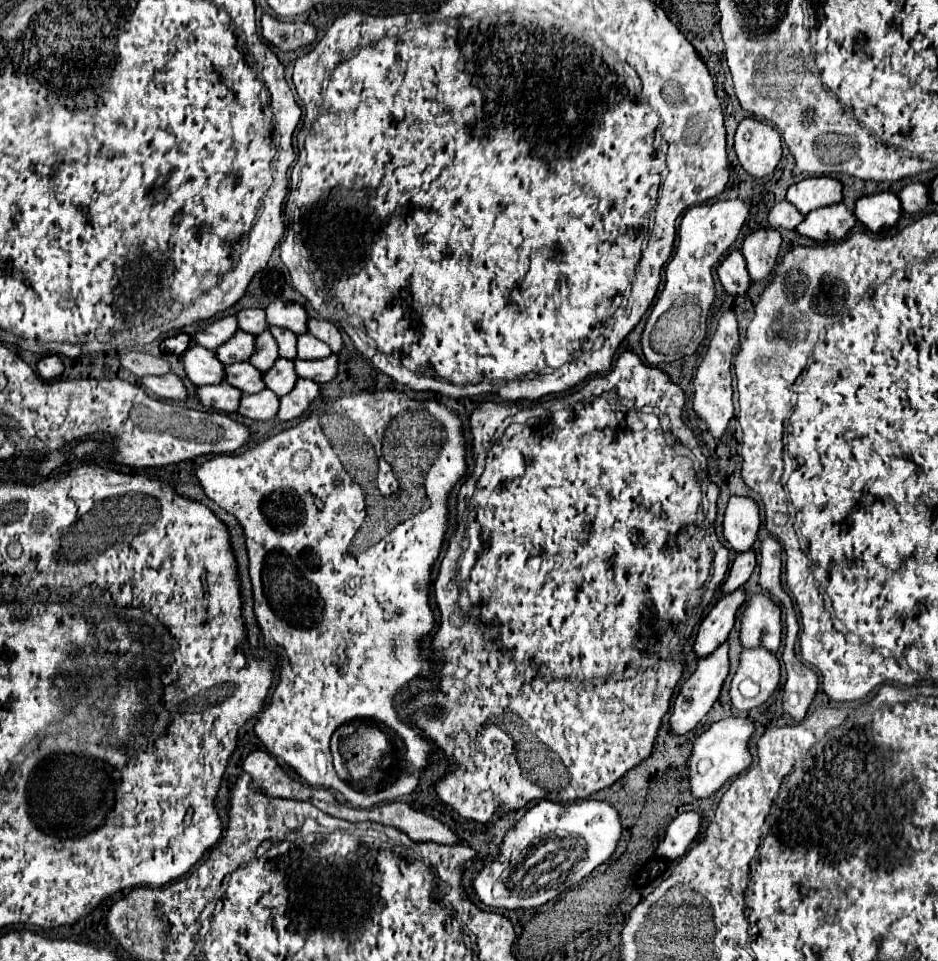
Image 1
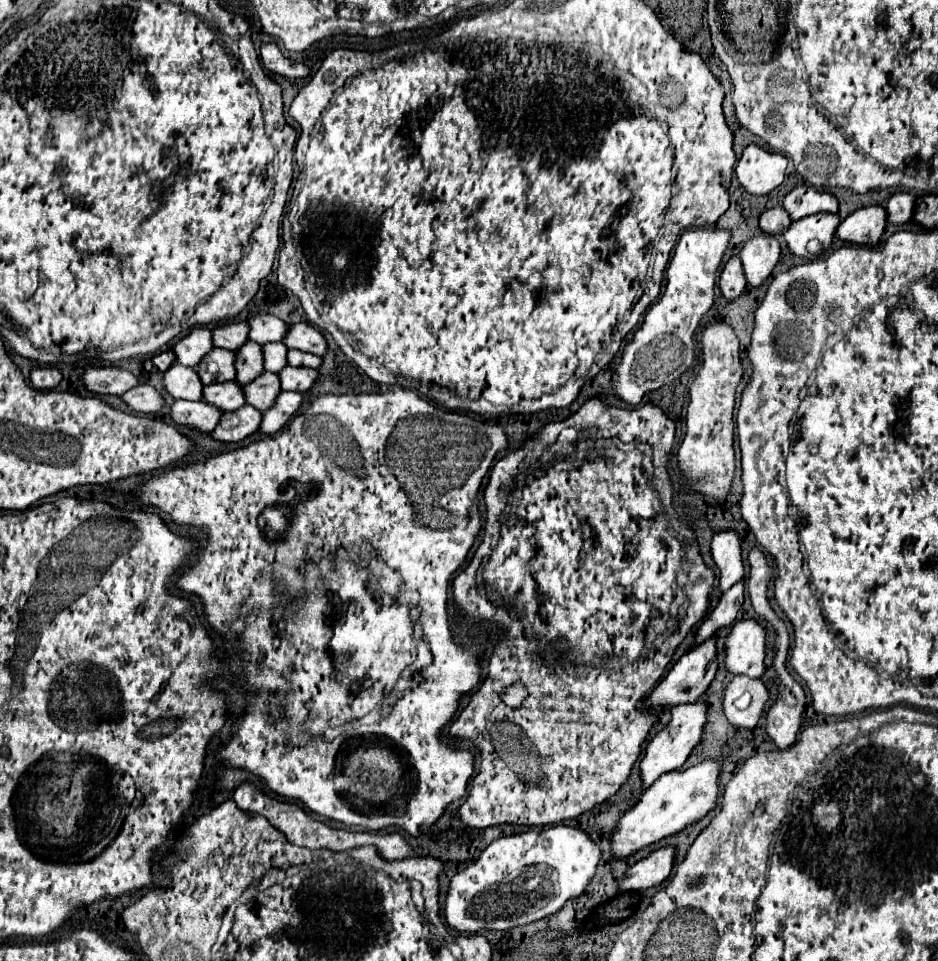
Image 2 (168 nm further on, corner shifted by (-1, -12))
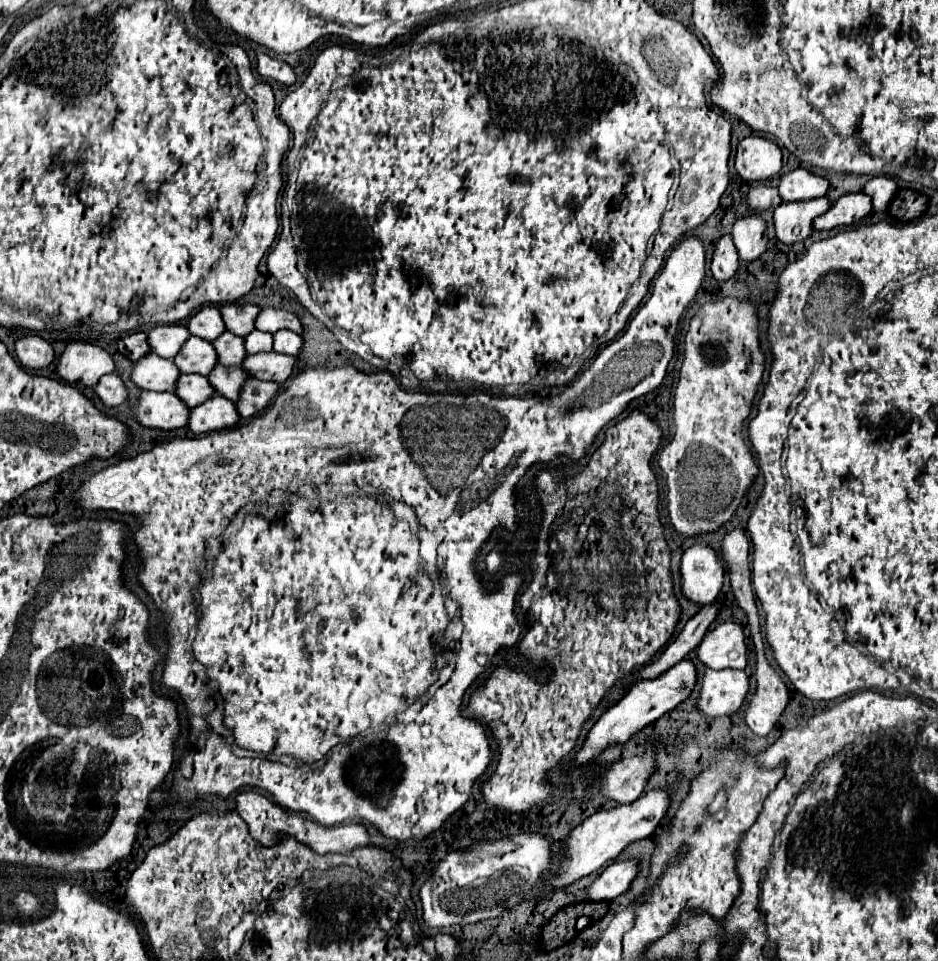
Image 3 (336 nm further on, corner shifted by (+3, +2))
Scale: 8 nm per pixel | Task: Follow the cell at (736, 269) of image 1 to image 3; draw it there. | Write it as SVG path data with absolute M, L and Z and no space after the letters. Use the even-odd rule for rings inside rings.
M724 234L714 246L714 254L712 254L712 262L710 262L712 276L716 280L728 280L734 276L738 264L740 264L738 262L738 250L732 242L732 236Z

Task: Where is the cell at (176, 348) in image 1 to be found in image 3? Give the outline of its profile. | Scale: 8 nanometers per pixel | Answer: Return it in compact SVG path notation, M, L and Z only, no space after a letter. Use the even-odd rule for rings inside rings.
M134 332L134 334L126 334L120 340L116 340L118 350L130 358L132 362L136 362L136 358L142 358L144 354L148 354L148 342L146 342L146 334L144 332Z

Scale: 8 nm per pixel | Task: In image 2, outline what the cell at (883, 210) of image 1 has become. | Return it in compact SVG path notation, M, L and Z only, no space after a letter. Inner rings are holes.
M866 206L842 220L840 228L836 230L836 236L862 246L878 246L886 230L886 220L888 214L882 206Z

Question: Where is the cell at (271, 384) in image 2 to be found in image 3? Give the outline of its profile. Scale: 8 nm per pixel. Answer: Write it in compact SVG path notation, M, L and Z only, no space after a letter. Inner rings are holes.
M218 364L208 374L208 380L220 396L236 402L236 394L240 394L240 386L248 378L244 378L244 374L240 374L240 366L222 366L222 364Z

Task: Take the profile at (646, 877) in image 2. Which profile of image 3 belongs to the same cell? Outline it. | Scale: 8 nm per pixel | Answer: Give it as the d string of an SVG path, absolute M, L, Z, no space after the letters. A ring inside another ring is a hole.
M612 862L602 876L598 876L588 888L588 900L592 902L610 902L616 896L624 894L630 882L636 878L636 862Z

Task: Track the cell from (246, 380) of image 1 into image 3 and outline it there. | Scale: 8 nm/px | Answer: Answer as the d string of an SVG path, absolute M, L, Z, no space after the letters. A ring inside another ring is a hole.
M180 374L174 386L174 394L186 404L186 406L198 406L204 402L204 398L210 398L214 394L208 378L200 374Z

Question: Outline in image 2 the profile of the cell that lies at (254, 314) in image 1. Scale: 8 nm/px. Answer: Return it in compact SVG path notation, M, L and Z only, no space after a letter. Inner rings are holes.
M246 320L218 326L218 328L212 332L214 346L226 348L226 350L238 350L238 348L248 340L248 332L250 332L250 326L248 326Z

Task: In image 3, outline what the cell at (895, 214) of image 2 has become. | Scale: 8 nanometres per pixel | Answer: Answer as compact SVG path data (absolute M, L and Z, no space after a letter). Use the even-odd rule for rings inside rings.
M876 176L876 178L868 180L860 192L868 194L872 198L874 210L886 210L888 202L892 200L892 194L896 192L896 184L886 176Z

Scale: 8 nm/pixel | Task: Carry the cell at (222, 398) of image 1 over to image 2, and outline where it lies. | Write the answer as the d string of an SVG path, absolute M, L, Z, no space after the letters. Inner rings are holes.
M176 400L174 406L170 408L170 416L176 424L192 426L200 432L212 432L220 422L222 410L212 408L212 404L208 404L206 400L200 400L200 402Z

